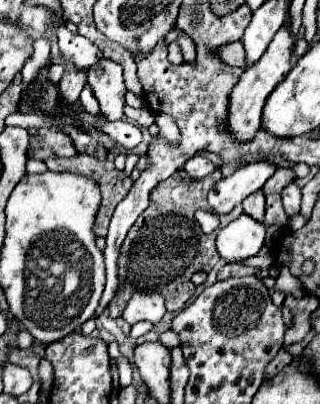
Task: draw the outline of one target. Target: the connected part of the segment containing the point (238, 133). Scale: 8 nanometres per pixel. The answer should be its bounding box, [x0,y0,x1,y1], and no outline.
[227,26,293,142]

